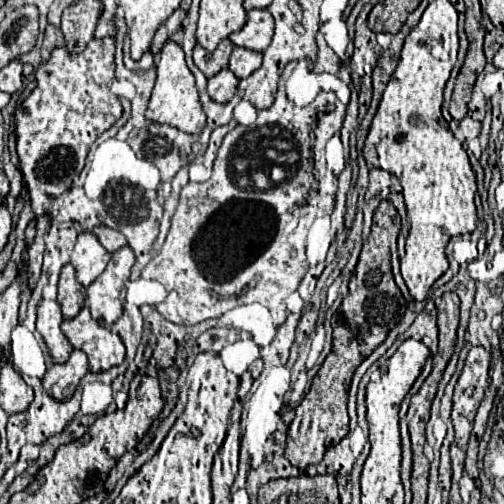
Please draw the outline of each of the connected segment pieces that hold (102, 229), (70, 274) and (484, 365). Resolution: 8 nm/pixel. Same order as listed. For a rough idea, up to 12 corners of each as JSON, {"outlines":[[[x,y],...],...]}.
{"outlines":[[[100,224],[92,232],[108,252],[126,246],[118,230]],[[76,270],[60,272],[58,302],[64,318],[74,318],[86,302]],[[468,352],[454,388],[452,468],[464,468],[476,410],[488,390],[490,352]]]}

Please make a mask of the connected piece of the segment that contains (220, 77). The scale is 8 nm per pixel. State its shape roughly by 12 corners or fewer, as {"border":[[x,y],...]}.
{"border":[[222,68],[208,80],[214,102],[228,102],[236,94],[238,78]]}

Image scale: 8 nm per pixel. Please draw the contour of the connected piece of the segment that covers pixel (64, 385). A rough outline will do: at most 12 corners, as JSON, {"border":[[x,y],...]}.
{"border":[[74,350],[68,362],[48,368],[44,390],[56,400],[74,394],[88,356]]}

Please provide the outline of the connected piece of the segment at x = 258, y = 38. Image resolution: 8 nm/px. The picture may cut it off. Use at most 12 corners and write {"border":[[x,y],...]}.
{"border":[[266,8],[248,12],[246,26],[228,38],[234,46],[264,52],[274,34]]}

